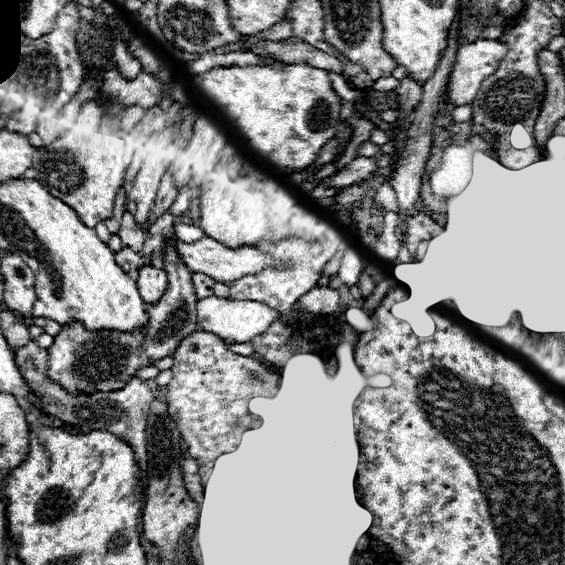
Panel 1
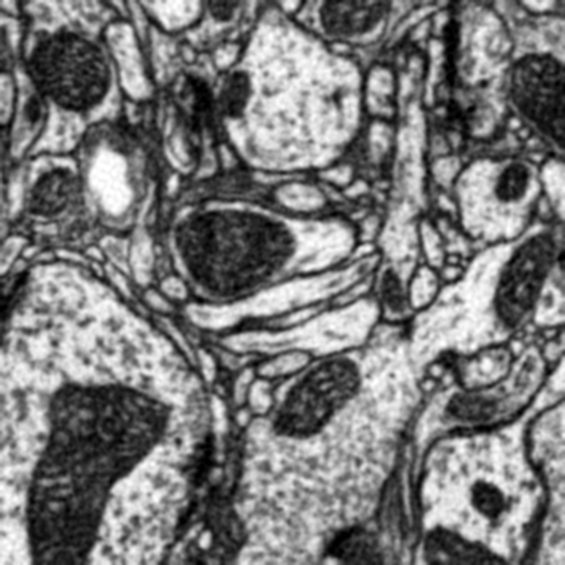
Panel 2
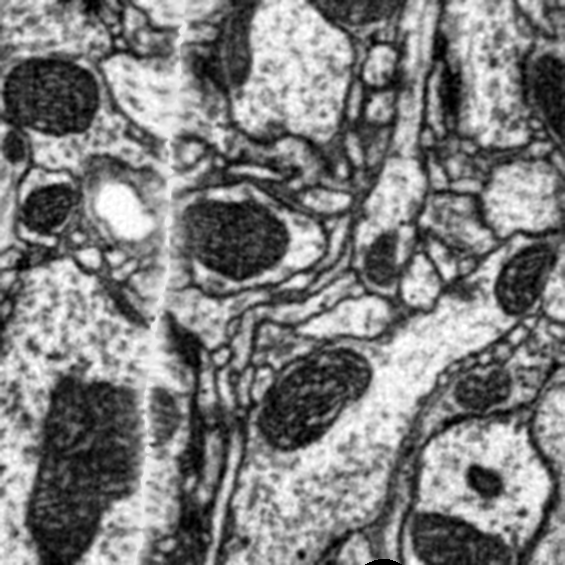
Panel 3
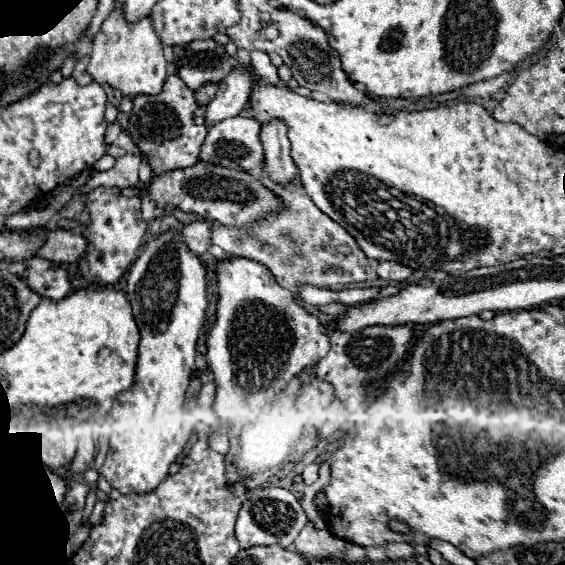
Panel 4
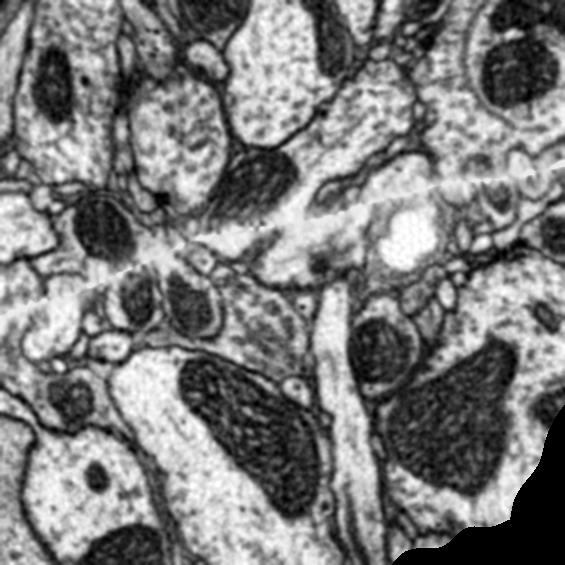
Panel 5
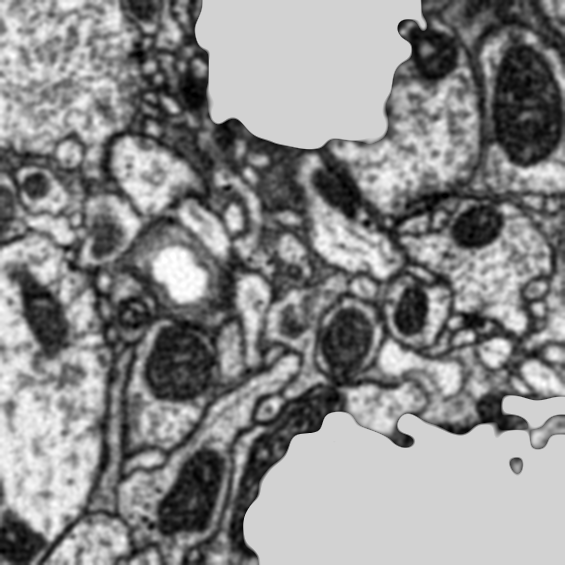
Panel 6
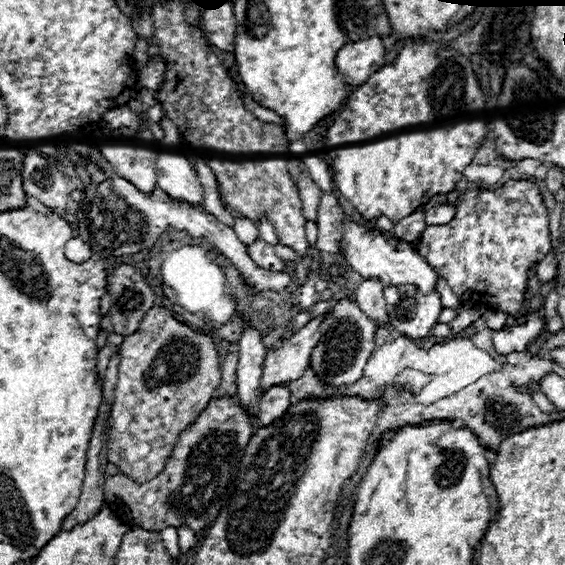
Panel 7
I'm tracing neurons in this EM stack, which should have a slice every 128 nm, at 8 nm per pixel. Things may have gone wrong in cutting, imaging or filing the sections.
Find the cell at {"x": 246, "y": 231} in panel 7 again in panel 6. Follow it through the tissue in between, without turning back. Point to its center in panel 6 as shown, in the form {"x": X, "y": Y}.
{"x": 235, "y": 217}

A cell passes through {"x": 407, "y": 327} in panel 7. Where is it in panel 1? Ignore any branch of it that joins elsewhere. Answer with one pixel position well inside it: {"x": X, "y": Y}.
{"x": 150, "y": 284}

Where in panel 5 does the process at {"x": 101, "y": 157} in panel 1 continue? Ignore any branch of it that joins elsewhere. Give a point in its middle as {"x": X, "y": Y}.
{"x": 6, "y": 228}

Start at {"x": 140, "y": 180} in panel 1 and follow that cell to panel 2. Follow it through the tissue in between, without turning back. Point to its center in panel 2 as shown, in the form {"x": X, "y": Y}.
{"x": 432, "y": 245}

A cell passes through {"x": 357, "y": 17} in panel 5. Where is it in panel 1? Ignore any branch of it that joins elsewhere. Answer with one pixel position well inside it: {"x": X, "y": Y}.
{"x": 353, "y": 27}

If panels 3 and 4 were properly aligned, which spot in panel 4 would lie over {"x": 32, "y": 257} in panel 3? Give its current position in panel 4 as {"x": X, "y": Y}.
{"x": 330, "y": 516}

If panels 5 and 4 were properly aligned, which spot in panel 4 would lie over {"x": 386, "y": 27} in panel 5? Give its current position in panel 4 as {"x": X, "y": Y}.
{"x": 77, "y": 467}

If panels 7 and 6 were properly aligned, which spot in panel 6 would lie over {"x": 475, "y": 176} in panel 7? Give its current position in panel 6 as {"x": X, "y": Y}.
{"x": 478, "y": 199}

